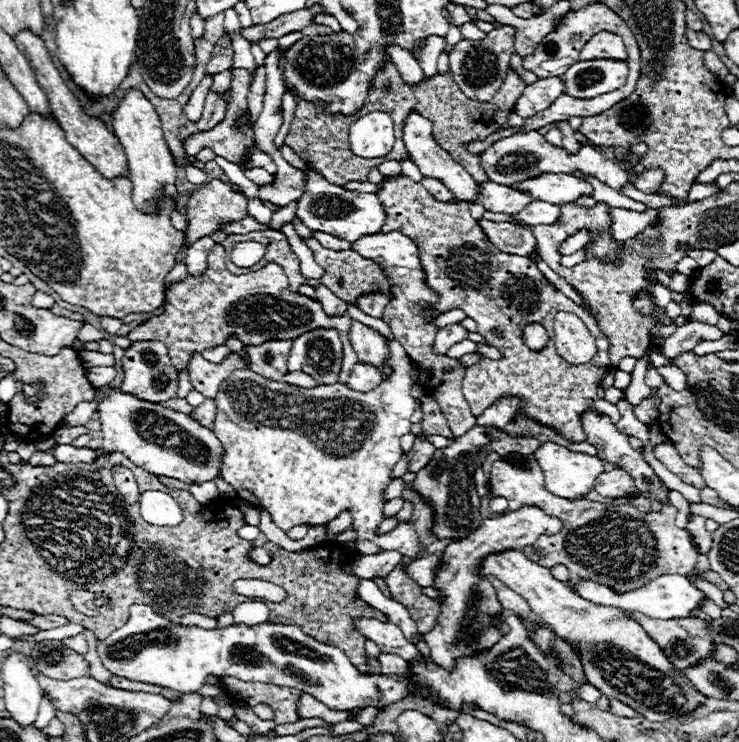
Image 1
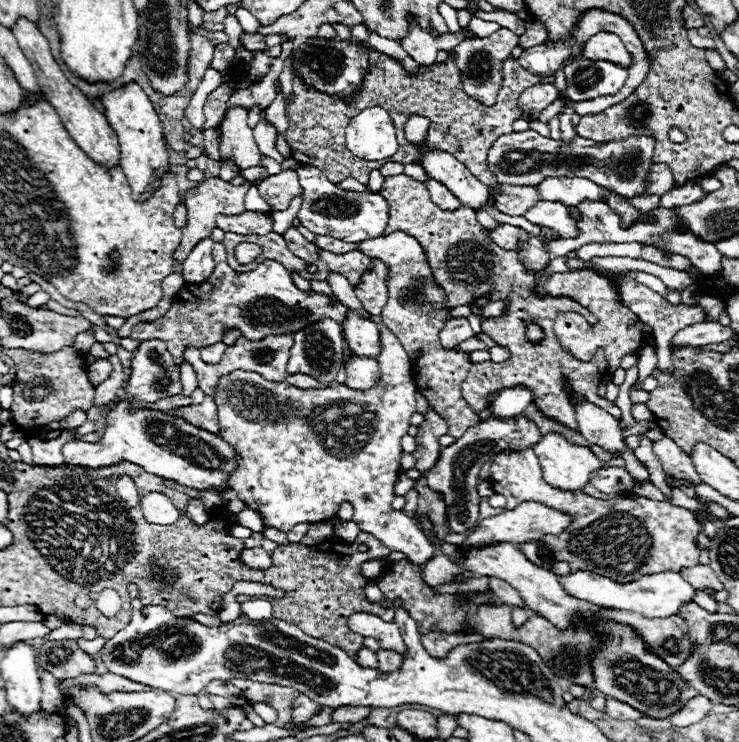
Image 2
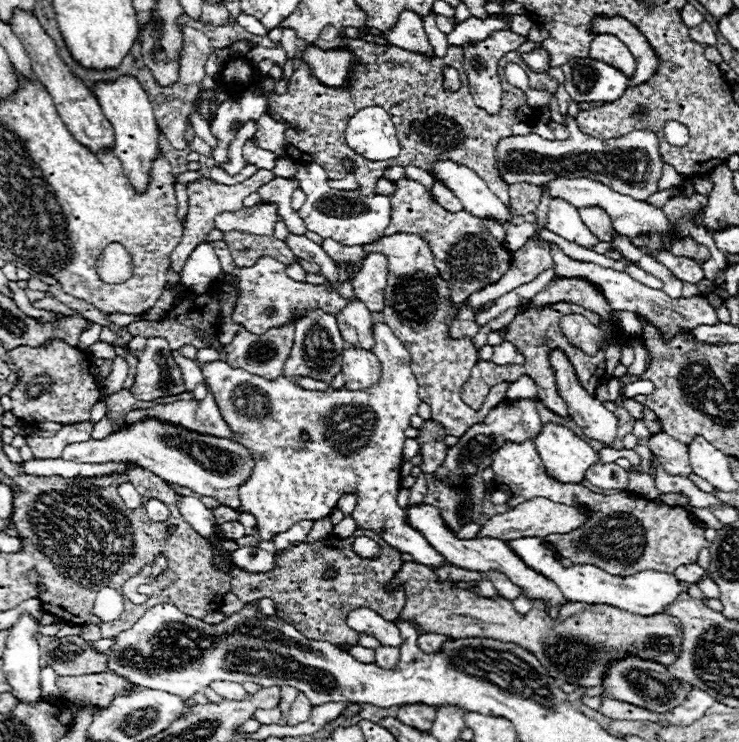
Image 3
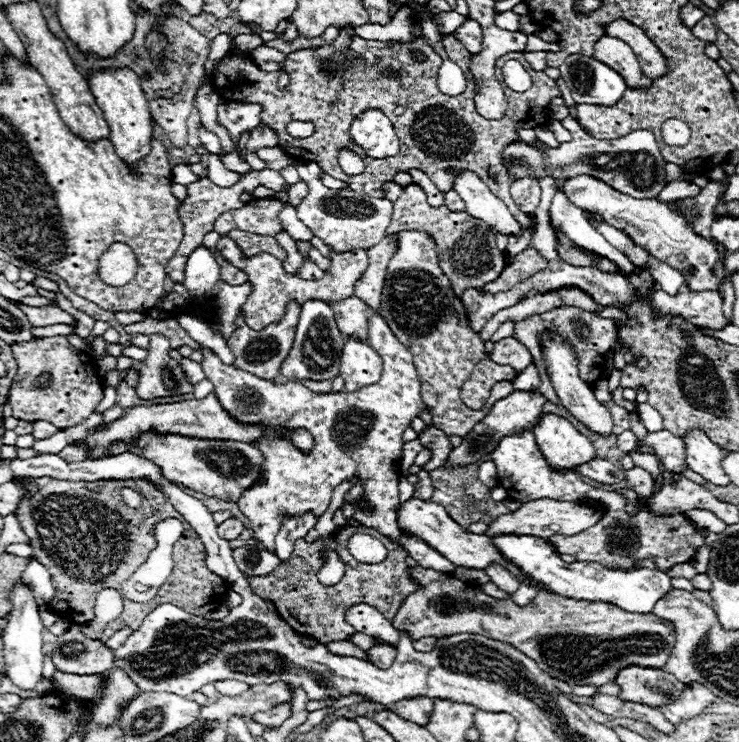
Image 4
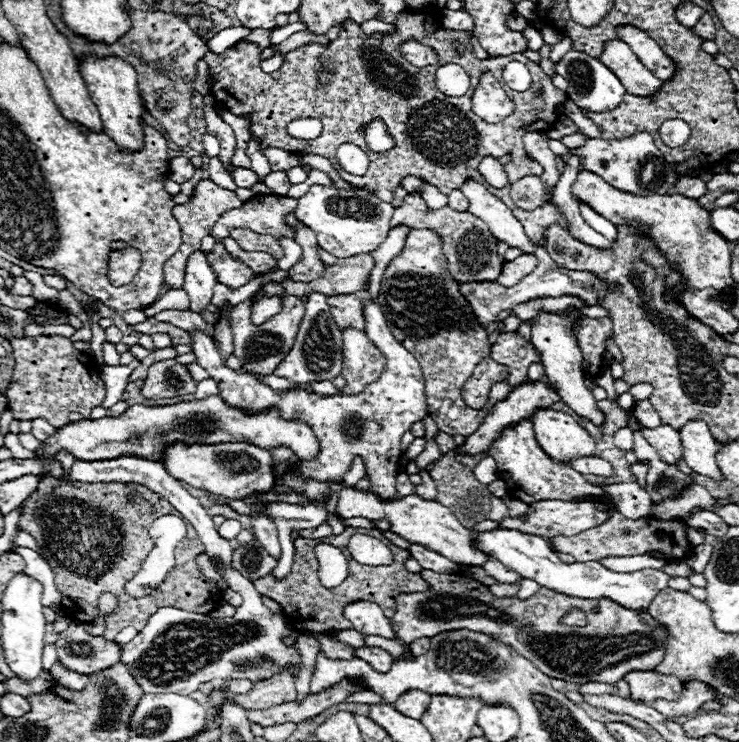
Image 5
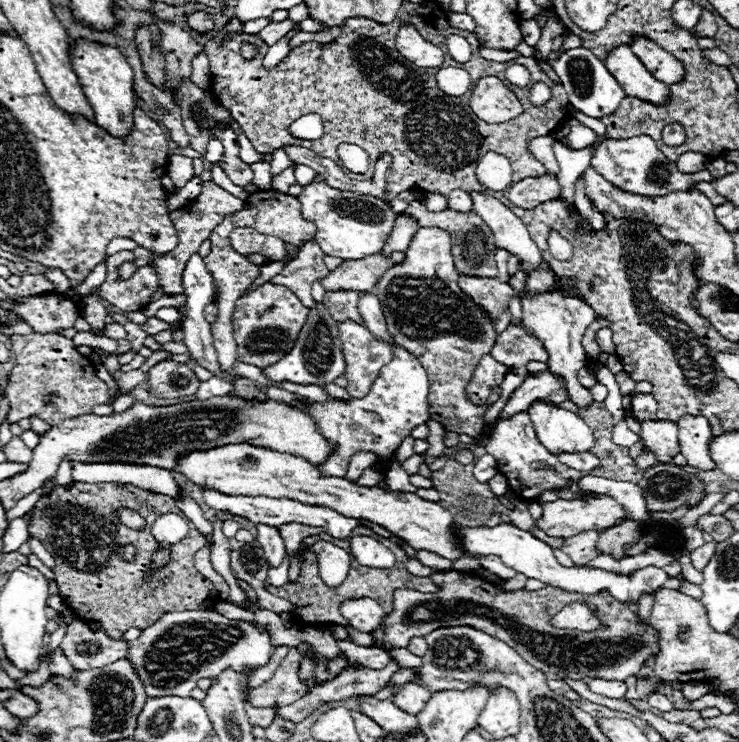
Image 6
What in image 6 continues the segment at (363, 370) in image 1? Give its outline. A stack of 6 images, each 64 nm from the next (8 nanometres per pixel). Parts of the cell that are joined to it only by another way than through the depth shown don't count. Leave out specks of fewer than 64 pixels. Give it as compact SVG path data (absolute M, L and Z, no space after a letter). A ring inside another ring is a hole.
M346 320L338 324L338 330L346 360L346 392L352 398L362 398L380 374L382 366L392 360L392 348L378 342L364 324Z

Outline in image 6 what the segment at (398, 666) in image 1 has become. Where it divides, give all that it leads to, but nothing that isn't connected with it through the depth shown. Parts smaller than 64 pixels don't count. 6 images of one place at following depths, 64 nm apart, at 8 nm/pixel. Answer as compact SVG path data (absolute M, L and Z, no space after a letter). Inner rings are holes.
M338 640L338 646L340 646L340 650L344 650L348 654L348 660L350 662L358 662L364 668L382 670L390 662L388 652L384 652L382 648L366 648L366 646L352 644L348 640Z

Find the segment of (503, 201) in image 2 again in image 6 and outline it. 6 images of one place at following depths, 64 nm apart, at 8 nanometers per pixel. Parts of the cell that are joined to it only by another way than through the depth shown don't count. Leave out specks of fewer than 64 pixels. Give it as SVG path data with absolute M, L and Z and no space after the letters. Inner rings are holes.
M540 176L540 178L524 178L510 188L510 200L520 208L536 208L540 202L552 200L560 194L560 186L556 176Z

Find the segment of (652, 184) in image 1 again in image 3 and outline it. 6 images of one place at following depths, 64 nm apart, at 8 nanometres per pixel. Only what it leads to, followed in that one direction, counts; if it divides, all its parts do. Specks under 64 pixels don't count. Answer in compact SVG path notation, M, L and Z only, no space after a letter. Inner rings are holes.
M663 164L662 176L660 176L660 182L658 182L658 190L665 190L673 186L678 186L683 182L684 178L682 176L678 176L678 172L676 172L670 164Z

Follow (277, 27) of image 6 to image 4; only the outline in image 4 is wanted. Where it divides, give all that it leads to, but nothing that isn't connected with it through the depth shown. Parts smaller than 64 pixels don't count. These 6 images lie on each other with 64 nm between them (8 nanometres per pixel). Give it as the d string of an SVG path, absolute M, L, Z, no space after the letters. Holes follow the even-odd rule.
M242 34L242 36L236 36L234 38L234 44L232 44L232 52L250 52L258 46L262 46L262 38L258 34Z

